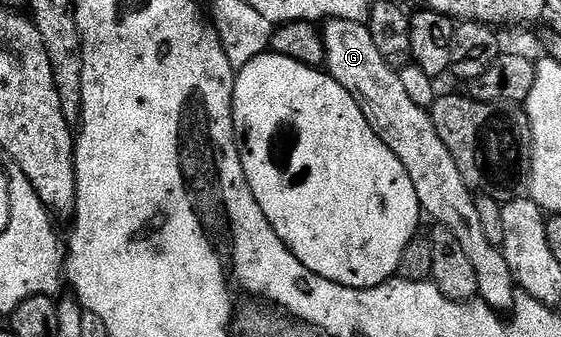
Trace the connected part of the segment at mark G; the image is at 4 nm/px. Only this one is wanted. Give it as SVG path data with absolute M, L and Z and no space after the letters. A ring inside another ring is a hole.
M327 20L321 29L324 50L326 51L325 71L336 82L340 82L349 92L353 92L358 103L362 105L362 112L368 118L372 130L404 162L404 170L408 170L408 178L412 178L412 186L416 186L416 198L420 202L423 213L431 216L433 222L439 228L452 230L456 242L464 246L464 255L468 262L472 262L472 270L476 270L476 282L478 283L478 296L481 303L493 308L499 314L506 314L514 307L516 285L514 275L508 266L505 254L501 248L492 246L488 237L484 234L480 213L476 210L476 196L470 191L470 187L464 182L460 169L456 167L456 158L448 154L448 146L440 142L440 134L436 134L436 126L432 122L427 109L416 106L412 97L404 91L398 72L380 58L380 50L376 50L376 42L372 42L372 34L366 24L360 22L348 22L347 20Z

